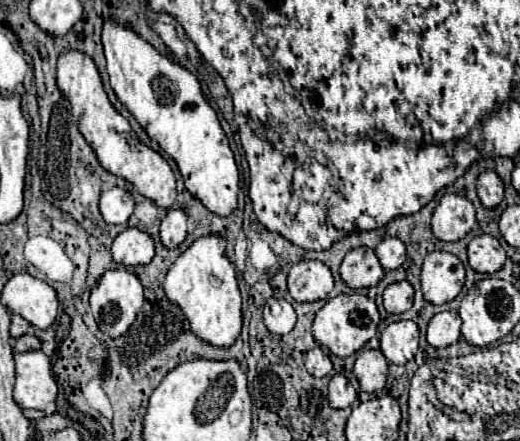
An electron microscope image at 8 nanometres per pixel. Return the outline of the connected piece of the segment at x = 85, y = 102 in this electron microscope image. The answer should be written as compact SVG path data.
M77 49L63 51L57 61L57 85L65 93L65 97L69 97L69 103L73 105L73 117L77 117L77 127L81 129L83 137L93 145L101 165L107 171L131 181L135 189L143 197L151 199L155 205L169 209L175 203L173 169L157 151L139 141L129 121L113 107L103 89L103 81L93 59Z

